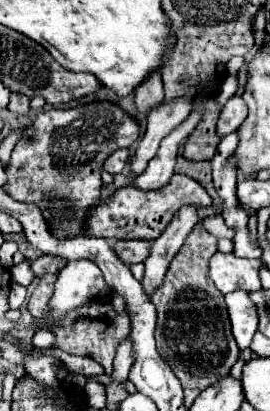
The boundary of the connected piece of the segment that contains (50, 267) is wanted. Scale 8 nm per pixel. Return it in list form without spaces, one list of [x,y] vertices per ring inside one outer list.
[[[41,255],[39,259],[35,259],[31,263],[31,269],[35,273],[35,277],[39,277],[41,273],[57,273],[63,265],[67,265],[67,261],[63,257],[55,257],[55,255]]]

